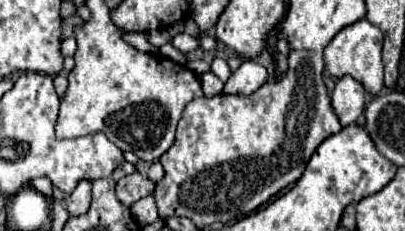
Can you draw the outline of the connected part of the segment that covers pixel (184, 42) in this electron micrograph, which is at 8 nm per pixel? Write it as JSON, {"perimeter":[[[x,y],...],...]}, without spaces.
{"perimeter":[[[177,34],[177,36],[171,40],[171,44],[173,44],[179,52],[183,52],[183,54],[195,52],[195,50],[199,48],[197,40],[195,40],[193,36],[189,36],[189,34]]]}

